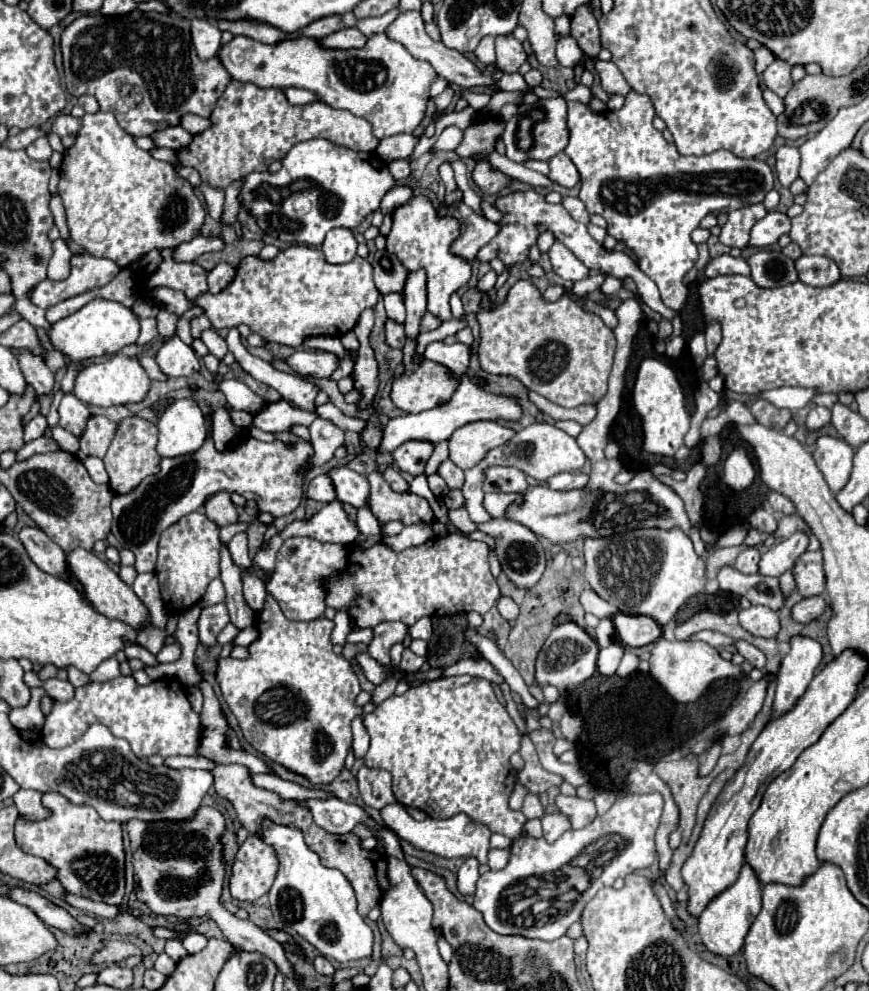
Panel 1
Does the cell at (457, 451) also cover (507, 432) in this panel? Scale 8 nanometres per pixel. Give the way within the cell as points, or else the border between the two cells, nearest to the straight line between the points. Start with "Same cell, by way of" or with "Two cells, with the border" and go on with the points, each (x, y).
Same cell, by way of (504, 430)

